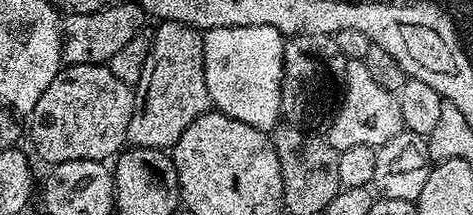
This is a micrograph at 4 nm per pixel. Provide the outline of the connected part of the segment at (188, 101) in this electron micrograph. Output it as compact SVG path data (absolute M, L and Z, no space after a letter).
M166 20L156 26L158 27L157 32L152 33L151 67L148 69L147 79L143 84L145 93L142 96L140 93L139 99L134 103L131 122L127 126L127 140L135 148L169 150L176 144L183 134L183 130L187 130L187 126L191 126L191 122L195 122L198 116L203 116L210 111L211 105L207 94L202 33L198 29L192 28L190 24L180 24L174 20Z

